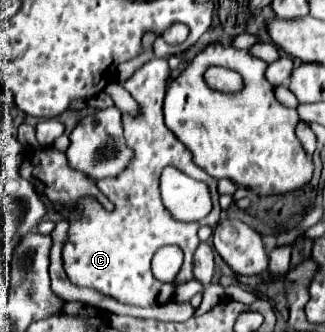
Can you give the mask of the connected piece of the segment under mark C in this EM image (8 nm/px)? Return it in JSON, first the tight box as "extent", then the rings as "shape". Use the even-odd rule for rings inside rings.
{"extent":[56,59,220,307],"shape":[[[150,59],[124,83],[124,89],[140,103],[142,115],[124,115],[124,137],[128,137],[128,145],[136,153],[132,159],[132,167],[128,167],[128,171],[124,171],[124,175],[118,175],[116,179],[102,179],[98,183],[98,187],[104,189],[104,195],[114,201],[114,211],[104,211],[98,201],[91,197],[84,197],[74,209],[62,209],[56,203],[56,209],[62,211],[70,221],[70,237],[64,247],[64,269],[68,273],[68,279],[78,287],[90,287],[106,297],[116,299],[118,303],[136,307],[152,307],[156,303],[168,303],[174,299],[176,285],[186,283],[194,277],[192,255],[200,243],[200,225],[214,227],[220,221],[218,179],[206,175],[206,171],[192,161],[192,153],[188,151],[188,147],[184,147],[184,143],[180,143],[164,125],[162,101],[168,75],[170,69],[166,59]],[[166,165],[174,165],[182,173],[208,183],[212,193],[212,211],[206,219],[202,219],[202,223],[176,221],[170,211],[166,211],[160,197],[160,173]],[[164,245],[178,245],[184,251],[184,263],[172,283],[154,279],[150,269],[152,255]]]}

